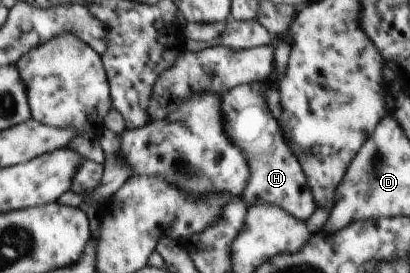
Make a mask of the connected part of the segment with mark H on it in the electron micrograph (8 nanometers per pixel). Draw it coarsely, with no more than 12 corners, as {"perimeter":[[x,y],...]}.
{"perimeter":[[264,82],[228,91],[226,133],[246,151],[248,205],[306,221],[317,203],[266,107]]}

